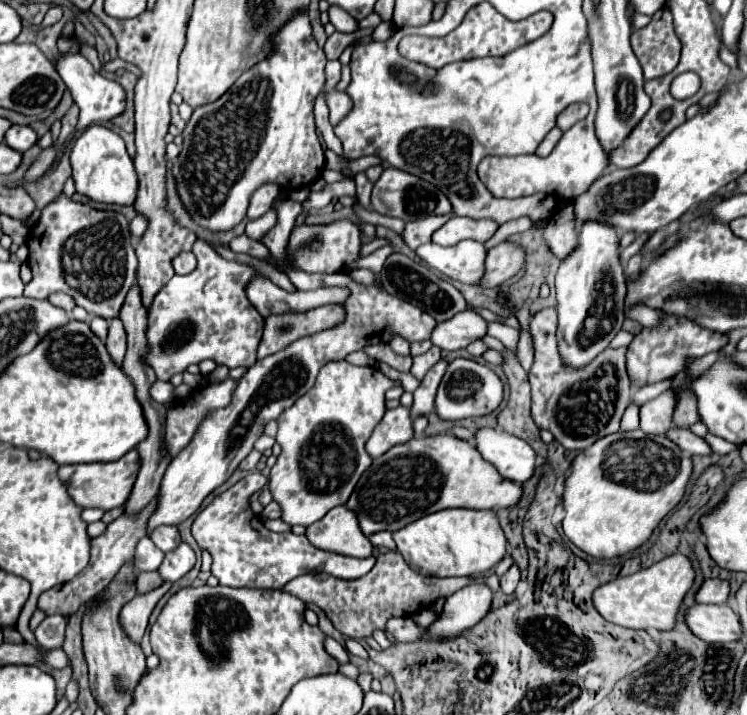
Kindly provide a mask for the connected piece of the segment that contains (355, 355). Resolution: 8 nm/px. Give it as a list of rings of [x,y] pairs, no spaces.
[[[351,352],[345,360],[351,364],[357,364],[357,366],[375,366],[375,360],[369,358],[365,352]]]

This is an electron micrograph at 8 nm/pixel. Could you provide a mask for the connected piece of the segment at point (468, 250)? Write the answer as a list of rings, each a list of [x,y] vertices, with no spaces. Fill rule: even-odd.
[[[463,240],[447,248],[429,242],[419,246],[417,254],[431,268],[463,284],[479,284],[485,274],[487,250],[481,242],[475,242],[475,240]]]

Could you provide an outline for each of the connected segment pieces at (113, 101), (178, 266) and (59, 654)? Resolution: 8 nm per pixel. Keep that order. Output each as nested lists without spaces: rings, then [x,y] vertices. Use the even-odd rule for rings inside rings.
[[[79,52],[59,54],[57,62],[55,62],[55,68],[57,68],[59,76],[63,78],[63,82],[67,84],[67,88],[71,90],[71,94],[75,98],[75,104],[81,110],[77,130],[85,130],[89,124],[107,122],[107,120],[119,116],[125,110],[125,92],[123,92],[123,88],[117,82],[97,74],[97,70],[91,66],[91,62],[87,58],[83,58],[83,54],[79,54]]]
[[[179,252],[175,258],[173,258],[173,268],[175,268],[175,274],[189,274],[193,272],[197,266],[197,260],[193,256],[193,252]]]
[[[62,648],[46,653],[45,663],[54,669],[61,669],[70,664],[67,655]]]

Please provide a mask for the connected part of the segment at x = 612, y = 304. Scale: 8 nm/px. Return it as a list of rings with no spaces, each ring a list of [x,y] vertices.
[[[585,222],[577,232],[575,250],[561,260],[555,276],[559,312],[559,352],[565,364],[579,368],[603,352],[625,320],[627,282],[619,260],[619,232],[605,222]]]

